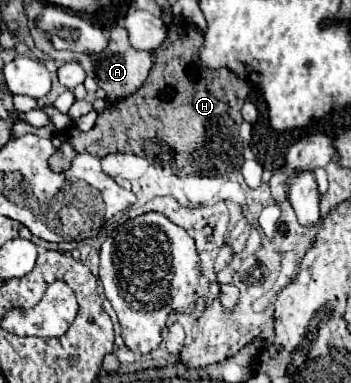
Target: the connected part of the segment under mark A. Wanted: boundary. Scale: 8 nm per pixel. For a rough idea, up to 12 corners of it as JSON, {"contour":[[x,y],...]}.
{"contour":[[124,27],[98,55],[70,53],[110,103],[148,79],[152,55],[134,49]]}

